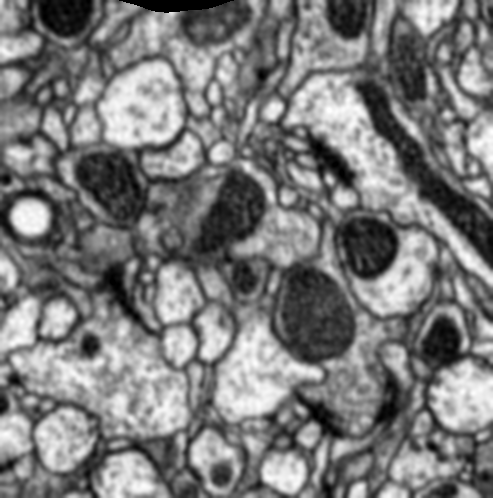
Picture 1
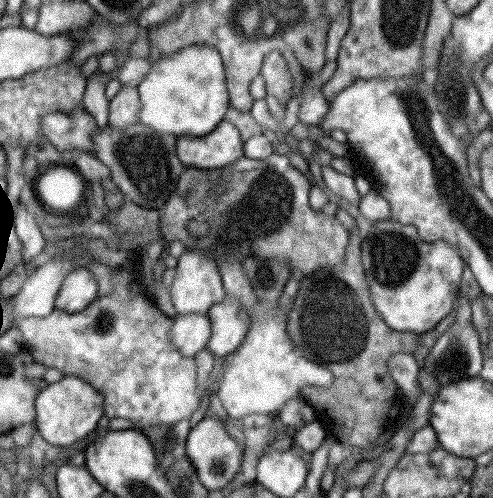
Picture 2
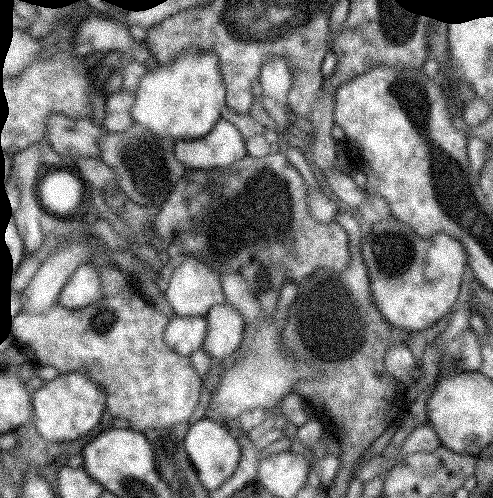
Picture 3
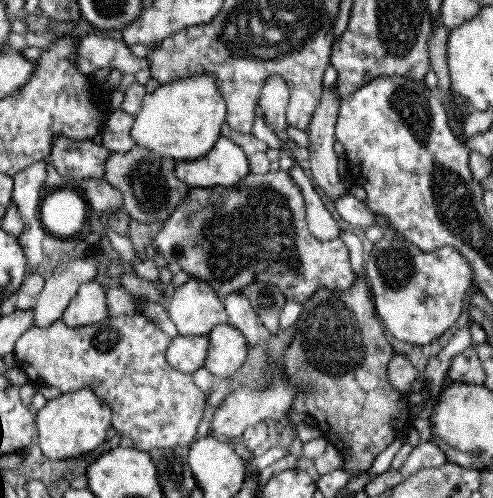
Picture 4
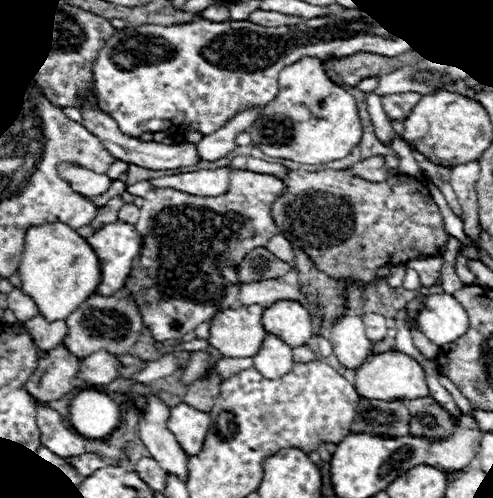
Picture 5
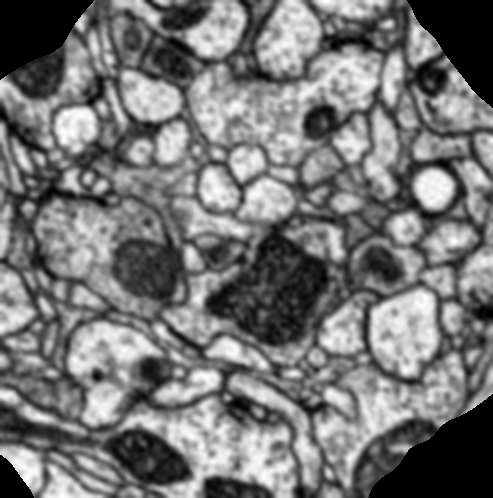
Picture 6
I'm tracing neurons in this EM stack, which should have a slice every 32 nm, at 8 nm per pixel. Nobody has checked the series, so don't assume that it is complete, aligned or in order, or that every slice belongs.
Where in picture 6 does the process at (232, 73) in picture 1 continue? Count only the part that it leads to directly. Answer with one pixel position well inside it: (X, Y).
(341, 400)

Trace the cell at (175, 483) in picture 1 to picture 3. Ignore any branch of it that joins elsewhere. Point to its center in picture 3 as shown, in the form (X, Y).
(191, 496)

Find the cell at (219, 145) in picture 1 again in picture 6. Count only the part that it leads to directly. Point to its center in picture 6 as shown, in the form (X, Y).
(316, 357)

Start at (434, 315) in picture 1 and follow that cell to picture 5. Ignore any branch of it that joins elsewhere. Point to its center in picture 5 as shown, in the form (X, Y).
(399, 107)

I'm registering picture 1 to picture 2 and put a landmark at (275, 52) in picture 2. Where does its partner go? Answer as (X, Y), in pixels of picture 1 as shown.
(227, 56)

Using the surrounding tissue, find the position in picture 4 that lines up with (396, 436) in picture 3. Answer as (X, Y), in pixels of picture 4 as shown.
(401, 451)

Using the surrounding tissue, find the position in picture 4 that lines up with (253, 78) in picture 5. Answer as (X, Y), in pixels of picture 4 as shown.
(434, 223)

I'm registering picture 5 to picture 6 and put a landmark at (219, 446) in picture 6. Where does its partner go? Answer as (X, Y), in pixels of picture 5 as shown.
(181, 90)

